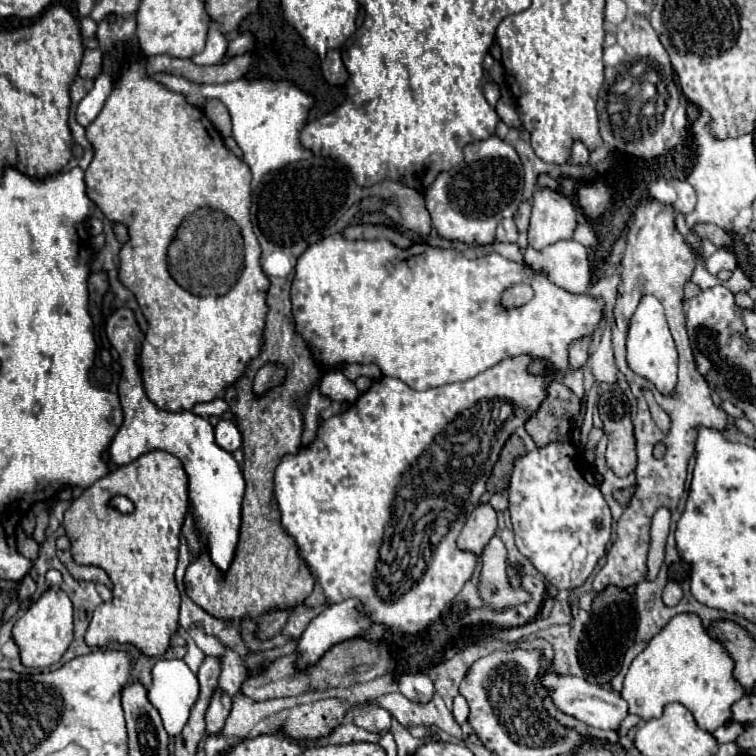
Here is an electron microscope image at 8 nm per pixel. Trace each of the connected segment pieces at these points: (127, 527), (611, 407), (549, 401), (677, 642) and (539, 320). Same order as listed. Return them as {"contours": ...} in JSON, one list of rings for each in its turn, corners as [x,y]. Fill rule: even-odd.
{"contours":[[[[152,451],[124,467],[114,469],[106,477],[98,479],[92,487],[88,487],[78,499],[72,501],[70,509],[64,513],[64,529],[72,543],[74,561],[80,565],[102,567],[114,583],[112,601],[98,605],[94,611],[94,617],[84,637],[88,647],[106,647],[112,641],[116,641],[122,645],[134,645],[146,657],[158,657],[166,653],[172,635],[180,627],[178,625],[180,593],[176,589],[174,569],[178,559],[180,529],[186,513],[188,513],[188,477],[184,473],[182,463],[174,455],[162,455]],[[116,495],[126,495],[136,509],[128,515],[114,509],[110,505],[110,499]]],[[[612,389],[600,397],[600,419],[604,423],[604,433],[608,435],[606,463],[618,477],[626,477],[636,469],[636,439],[634,439],[634,427],[630,421],[630,403],[622,391]]],[[[550,381],[546,401],[526,423],[526,431],[536,447],[546,447],[550,441],[570,441],[570,423],[580,415],[580,407],[582,401],[564,383]]],[[[696,613],[674,615],[658,635],[650,639],[644,651],[632,661],[622,697],[630,705],[630,713],[640,715],[644,721],[662,715],[664,705],[682,703],[698,721],[700,729],[716,731],[732,717],[732,705],[746,695],[744,687],[734,677],[734,659],[710,637],[702,619]]],[[[340,233],[324,239],[318,245],[312,245],[306,249],[304,255],[300,255],[298,263],[296,263],[296,275],[292,281],[292,315],[296,321],[296,331],[306,339],[314,359],[318,361],[318,365],[322,369],[336,369],[340,365],[346,363],[374,363],[382,369],[384,375],[388,377],[396,377],[402,379],[408,387],[416,389],[416,391],[424,391],[430,387],[440,387],[440,385],[448,385],[448,383],[458,383],[458,381],[468,381],[472,377],[476,377],[478,373],[494,367],[498,361],[506,359],[506,357],[516,357],[522,353],[528,355],[536,355],[536,357],[546,357],[550,363],[554,363],[554,367],[558,371],[566,371],[568,369],[568,347],[574,339],[590,335],[594,329],[598,329],[600,319],[604,319],[604,311],[606,311],[606,303],[602,297],[592,297],[592,295],[572,295],[560,287],[556,287],[554,283],[550,283],[546,277],[532,273],[530,269],[526,269],[524,263],[516,263],[510,259],[504,259],[498,253],[492,253],[488,257],[480,257],[480,259],[466,259],[460,251],[456,249],[440,249],[440,247],[432,247],[432,245],[424,245],[424,243],[416,243],[410,249],[398,249],[394,247],[390,241],[346,241]],[[514,283],[528,283],[534,289],[534,297],[532,301],[528,301],[526,305],[512,309],[512,311],[504,311],[500,307],[500,297],[504,293],[504,289],[508,289]]]]}

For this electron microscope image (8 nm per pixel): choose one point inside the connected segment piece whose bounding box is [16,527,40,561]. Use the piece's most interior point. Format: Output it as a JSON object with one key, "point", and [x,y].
{"point":[28,547]}

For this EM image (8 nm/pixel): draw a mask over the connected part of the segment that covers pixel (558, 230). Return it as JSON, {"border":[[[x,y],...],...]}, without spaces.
{"border":[[[538,189],[534,193],[528,229],[528,243],[534,249],[544,249],[556,241],[572,239],[576,225],[574,205],[564,195],[550,189]]]}

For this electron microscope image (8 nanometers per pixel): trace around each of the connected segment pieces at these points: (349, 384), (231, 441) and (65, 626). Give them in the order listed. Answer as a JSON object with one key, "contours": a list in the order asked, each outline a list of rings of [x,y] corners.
{"contours":[[[[330,371],[322,377],[320,381],[320,393],[328,395],[332,401],[356,401],[358,399],[358,389],[354,381],[346,379],[342,371]]],[[[220,419],[218,425],[214,427],[214,431],[216,431],[216,443],[222,449],[226,449],[228,453],[234,453],[242,445],[242,435],[240,435],[238,427],[232,421]]],[[[58,587],[46,589],[42,597],[16,621],[12,635],[20,647],[24,667],[50,667],[58,663],[72,643],[72,603],[68,595]]]]}

